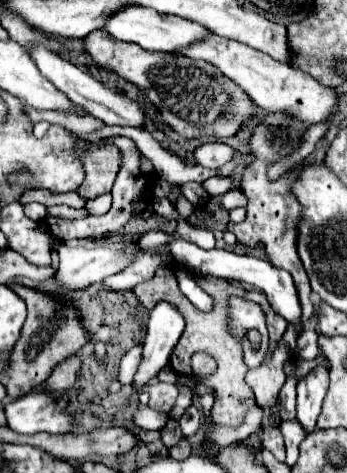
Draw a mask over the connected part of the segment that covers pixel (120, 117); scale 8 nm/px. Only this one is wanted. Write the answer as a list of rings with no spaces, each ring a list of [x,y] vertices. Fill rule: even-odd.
[[[31,48],[29,54],[31,54],[31,58],[35,60],[35,64],[37,64],[37,68],[41,70],[41,74],[47,76],[59,90],[63,90],[63,92],[69,96],[69,100],[71,100],[73,104],[85,108],[85,112],[91,114],[93,118],[101,120],[101,122],[107,124],[107,126],[133,126],[133,128],[139,128],[139,130],[145,128],[145,112],[143,112],[143,108],[137,104],[137,100],[127,98],[127,96],[123,96],[123,94],[119,94],[119,92],[115,92],[115,90],[103,86],[99,80],[91,78],[89,74],[81,72],[81,70],[79,70],[77,66],[73,66],[71,62],[63,60],[61,56],[53,54],[53,52],[45,50],[45,48]]]

